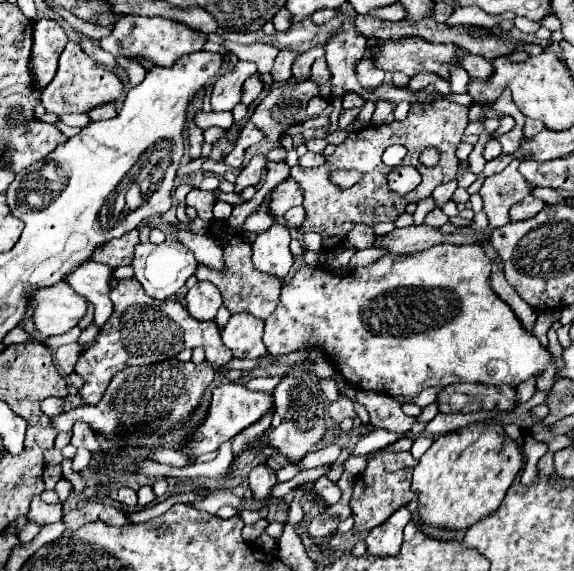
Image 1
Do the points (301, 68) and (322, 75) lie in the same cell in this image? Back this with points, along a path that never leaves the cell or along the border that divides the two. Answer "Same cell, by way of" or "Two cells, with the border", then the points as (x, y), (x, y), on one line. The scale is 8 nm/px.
Two cells, with the border (309, 80), (311, 76), (312, 64), (316, 60), (318, 60), (318, 58), (325, 57)

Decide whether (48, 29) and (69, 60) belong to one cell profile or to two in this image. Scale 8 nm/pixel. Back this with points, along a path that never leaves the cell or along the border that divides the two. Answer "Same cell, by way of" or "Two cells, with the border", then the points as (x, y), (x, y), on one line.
Two cells, with the border (43, 89), (52, 81), (52, 78), (55, 78), (60, 54), (62, 54), (64, 48), (66, 47), (66, 44), (68, 44), (69, 42)

